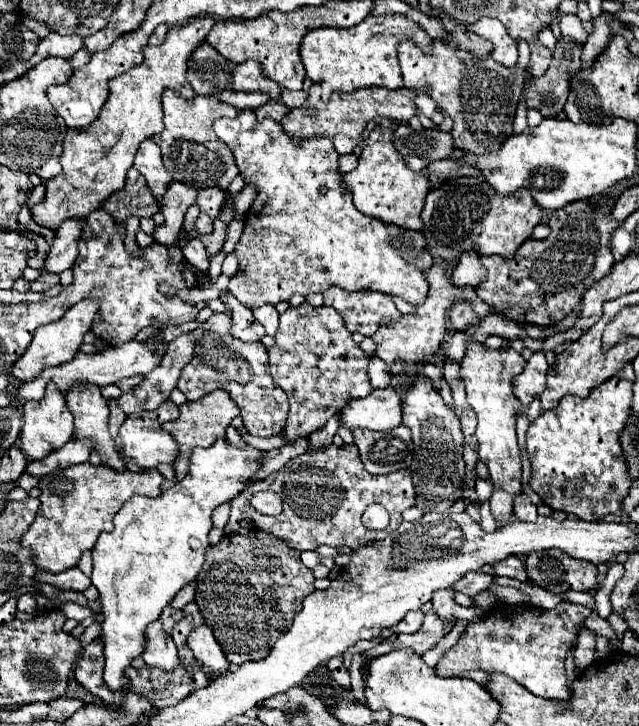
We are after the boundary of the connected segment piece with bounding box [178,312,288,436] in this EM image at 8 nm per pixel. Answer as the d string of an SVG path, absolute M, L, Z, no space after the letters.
M214 312L206 322L192 330L194 356L178 378L178 390L186 400L198 400L212 390L226 390L238 404L244 428L252 436L278 436L284 430L288 400L268 374L268 350L262 342L242 342L232 336L232 312Z

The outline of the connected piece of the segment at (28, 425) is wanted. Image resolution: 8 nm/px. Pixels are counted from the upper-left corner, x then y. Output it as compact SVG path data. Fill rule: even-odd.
M48 386L46 396L40 402L30 402L24 404L24 424L22 424L22 434L20 434L20 448L30 460L42 460L50 452L60 450L70 438L74 430L74 418L66 406L64 396L56 390L56 386Z

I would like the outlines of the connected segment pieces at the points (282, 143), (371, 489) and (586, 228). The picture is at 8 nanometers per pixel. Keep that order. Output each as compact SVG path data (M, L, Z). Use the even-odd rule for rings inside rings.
M244 110L242 114L238 114L234 120L230 118L220 118L214 122L214 132L220 140L226 142L226 146L232 150L234 158L236 158L236 164L238 164L238 170L240 174L244 174L246 182L250 184L256 184L258 186L258 196L256 200L252 202L244 222L244 234L242 238L238 240L236 244L236 258L240 262L240 268L238 272L230 278L230 284L228 284L228 290L248 308L258 308L262 304L278 304L278 302L288 302L292 294L302 294L302 296L308 296L312 292L324 292L326 288L330 286L340 286L342 290L378 290L378 292L384 292L384 294L390 294L390 296L396 296L396 298L402 298L414 306L420 306L420 302L426 300L428 296L428 282L426 282L426 269L430 268L434 260L428 250L426 250L426 243L424 238L420 238L420 232L410 232L410 230L404 230L400 226L382 226L382 222L376 222L376 218L368 218L366 214L360 214L354 204L352 204L352 196L344 190L344 184L340 182L342 176L338 174L338 152L334 150L332 142L328 138L310 138L310 140L304 140L300 146L294 146L290 142L290 138L284 134L284 130L280 128L280 124L276 124L274 120L262 120L262 122L256 122L256 114L254 110ZM320 186L328 186L328 192L326 194L320 194L318 188Z
M332 444L332 446L328 446L328 448L320 450L320 452L304 452L302 456L292 458L280 472L276 472L276 474L272 474L272 476L268 476L264 480L258 480L248 490L240 492L232 500L230 520L228 520L228 524L226 524L224 530L226 532L234 532L234 524L238 524L240 520L252 520L252 524L258 530L264 530L264 532L272 534L274 538L282 538L290 548L300 550L300 552L302 550L316 550L320 544L358 548L358 546L368 544L370 540L382 540L388 534L392 534L400 526L400 522L402 522L402 516L400 514L406 508L412 508L414 506L414 498L416 498L416 494L414 494L414 486L412 486L412 471L409 468L392 472L388 476L372 476L364 468L356 446L344 444L342 448L338 448L338 446ZM262 490L274 490L284 500L282 514L278 514L278 516L264 516L264 514L260 514L258 510L254 510L250 506L250 498L256 492L262 492ZM370 504L382 504L388 510L390 524L384 530L370 530L370 528L364 528L364 524L360 522L360 516L364 514L364 510Z
M588 200L572 202L560 210L554 210L548 226L550 236L546 240L526 240L512 260L500 256L484 256L482 264L488 276L478 284L478 298L484 300L492 312L516 322L554 326L568 316L580 302L580 294L610 274L614 256L610 250L610 236L620 222L602 214Z

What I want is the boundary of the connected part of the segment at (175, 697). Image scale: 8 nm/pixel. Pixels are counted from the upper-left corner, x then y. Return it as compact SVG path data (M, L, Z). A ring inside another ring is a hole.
M180 664L176 670L156 670L152 666L144 666L140 670L128 668L128 690L134 690L154 704L154 708L166 708L176 706L186 696L190 696L194 690L204 688L208 684L208 674L204 666L196 664L194 672L186 672L184 664Z

